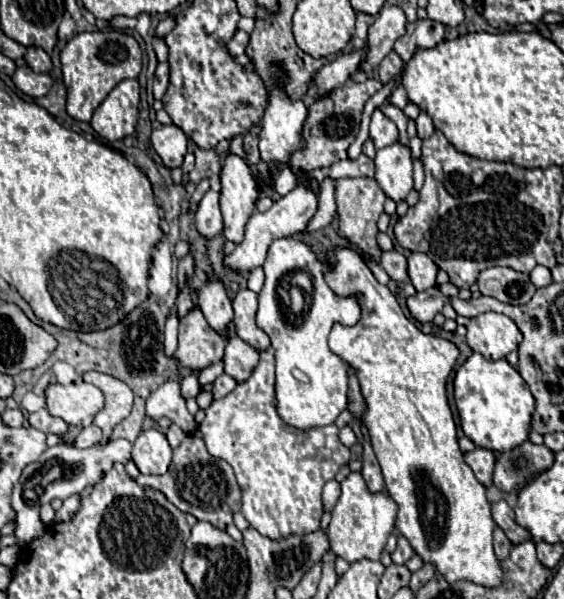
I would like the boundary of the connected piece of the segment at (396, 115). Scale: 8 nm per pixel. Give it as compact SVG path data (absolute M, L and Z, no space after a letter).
M387 103L387 107L385 107L383 113L397 125L397 129L399 129L399 139L401 139L403 143L407 143L407 141L409 141L409 137L407 137L407 115L405 115L399 107L395 107L395 105L391 105L391 103Z

